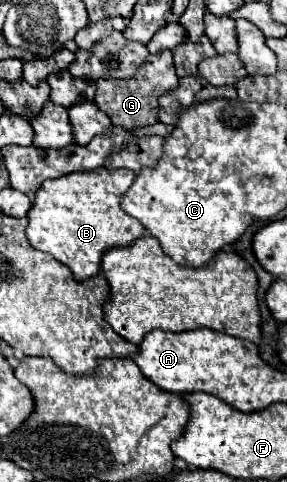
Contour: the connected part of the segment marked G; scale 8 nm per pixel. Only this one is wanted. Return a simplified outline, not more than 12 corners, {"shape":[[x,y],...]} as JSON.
{"shape":[[172,51],[132,79],[96,81],[94,103],[128,131],[158,121],[178,87]]}

